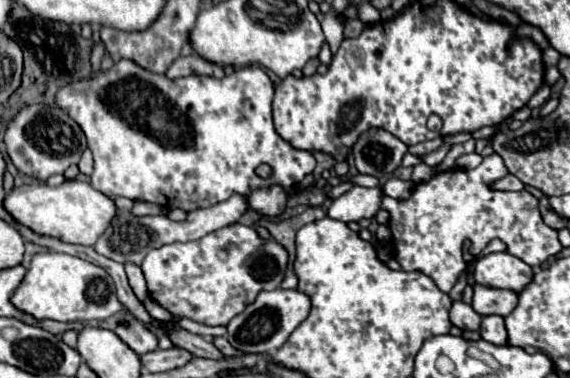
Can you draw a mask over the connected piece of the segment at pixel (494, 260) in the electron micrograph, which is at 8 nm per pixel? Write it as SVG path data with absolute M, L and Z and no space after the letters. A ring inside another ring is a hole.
M509 252L487 254L477 260L473 270L473 278L477 284L505 288L513 292L521 292L531 276L533 276L531 266L525 266L525 262L521 262Z

